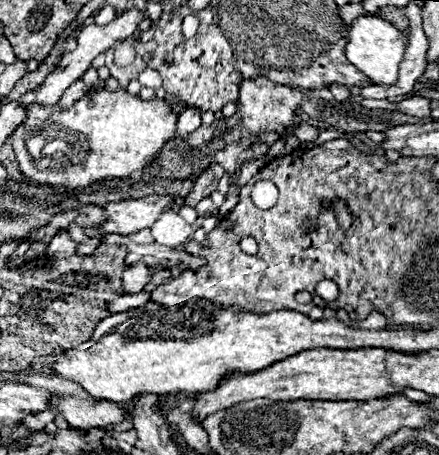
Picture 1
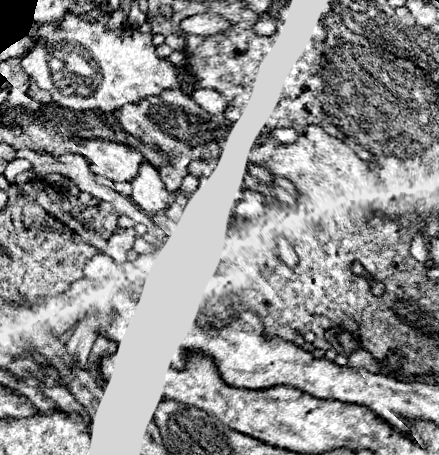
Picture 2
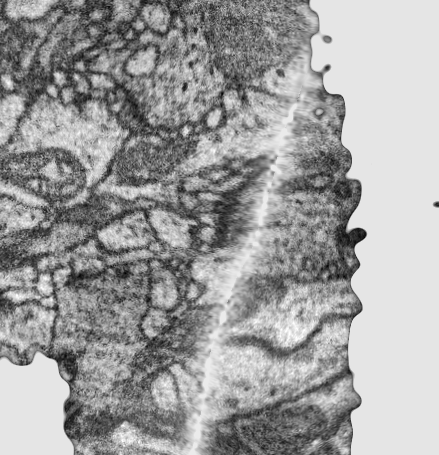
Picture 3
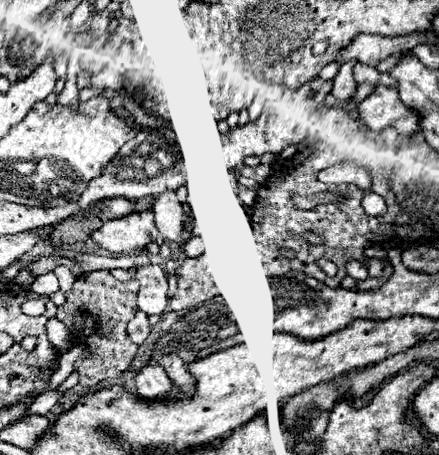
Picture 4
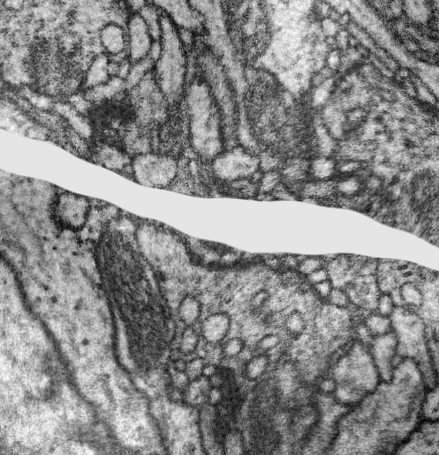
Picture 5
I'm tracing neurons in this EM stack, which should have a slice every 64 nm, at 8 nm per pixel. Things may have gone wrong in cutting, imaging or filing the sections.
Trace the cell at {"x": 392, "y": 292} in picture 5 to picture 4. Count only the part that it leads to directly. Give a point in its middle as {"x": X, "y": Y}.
{"x": 260, "y": 28}

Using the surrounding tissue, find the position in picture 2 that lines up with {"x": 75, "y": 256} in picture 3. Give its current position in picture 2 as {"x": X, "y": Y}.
{"x": 54, "y": 163}

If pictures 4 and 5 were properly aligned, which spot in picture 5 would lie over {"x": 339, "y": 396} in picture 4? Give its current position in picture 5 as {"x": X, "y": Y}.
{"x": 62, "y": 410}

